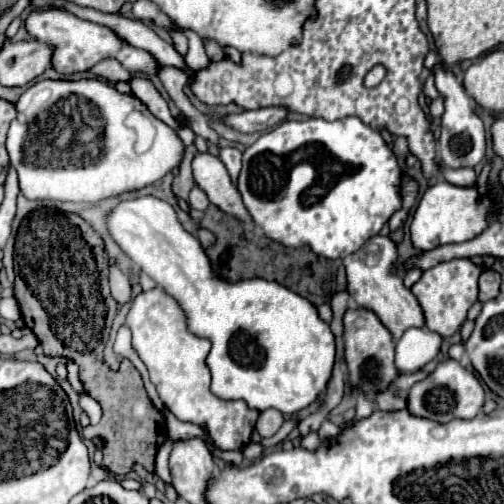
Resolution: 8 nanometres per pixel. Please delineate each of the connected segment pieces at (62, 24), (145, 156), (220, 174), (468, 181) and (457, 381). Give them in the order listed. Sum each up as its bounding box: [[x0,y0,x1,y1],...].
[[25,7,157,74],[7,78,185,202],[193,154,253,224],[437,160,477,186],[409,360,485,422]]

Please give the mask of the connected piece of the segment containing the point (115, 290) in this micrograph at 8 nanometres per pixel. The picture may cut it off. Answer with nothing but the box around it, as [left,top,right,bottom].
[109,268,133,304]

